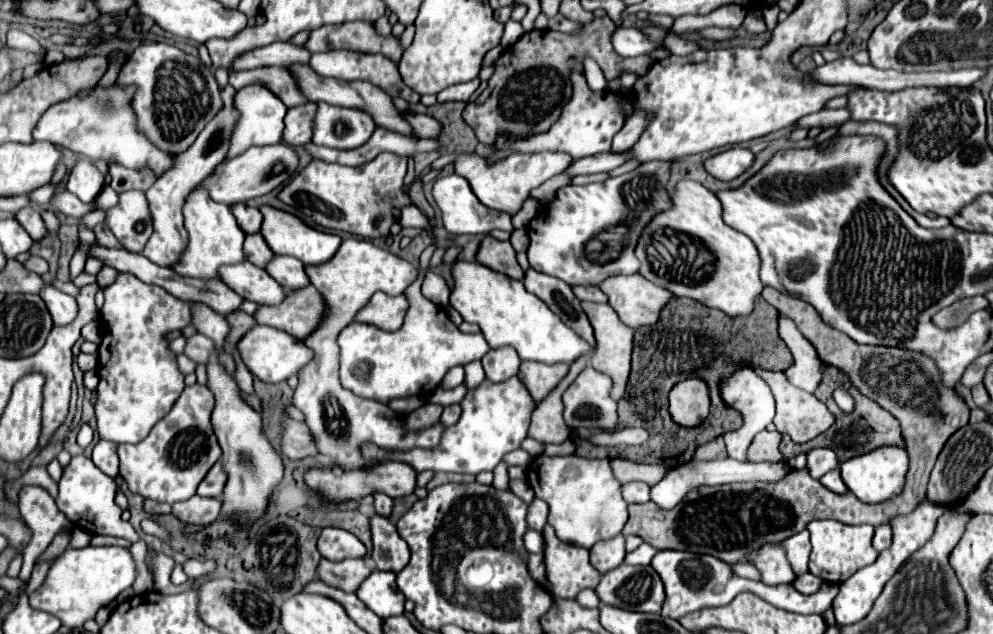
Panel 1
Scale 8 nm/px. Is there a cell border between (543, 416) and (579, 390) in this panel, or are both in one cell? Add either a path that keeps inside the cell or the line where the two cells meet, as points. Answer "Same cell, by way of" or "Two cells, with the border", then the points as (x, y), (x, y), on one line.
Two cells, with the border (570, 431), (563, 416), (564, 404), (562, 395), (577, 379), (577, 376), (590, 365)

